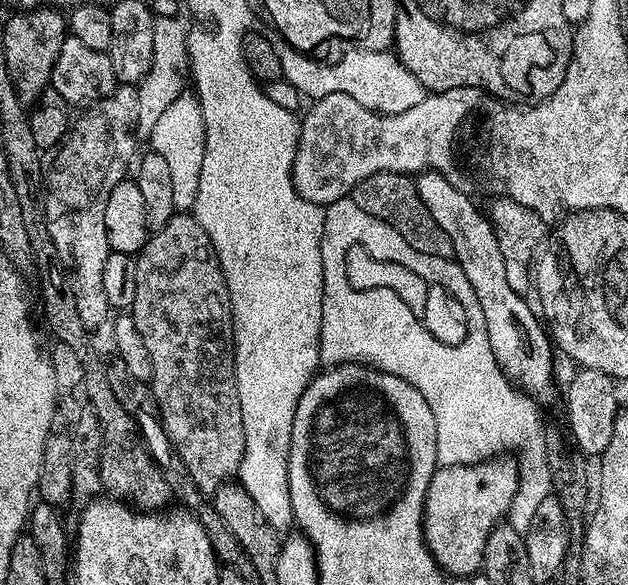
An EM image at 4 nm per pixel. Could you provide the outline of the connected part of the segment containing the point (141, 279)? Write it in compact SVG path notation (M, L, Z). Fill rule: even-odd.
M177 214L166 222L166 226L155 229L149 235L148 241L144 243L144 248L135 257L136 261L136 285L134 286L134 302L130 309L130 315L134 320L134 326L138 328L142 340L146 344L150 354L150 362L153 364L153 374L150 379L150 396L156 400L155 411L164 427L164 434L167 443L176 451L175 459L184 465L190 474L196 487L205 494L215 493L222 484L229 483L239 473L240 463L244 457L244 447L246 438L242 434L242 406L238 402L238 382L236 381L236 347L232 341L232 303L228 297L228 287L224 281L224 275L220 269L220 263L216 257L214 246L202 230L202 226L197 222L196 217L191 214Z

